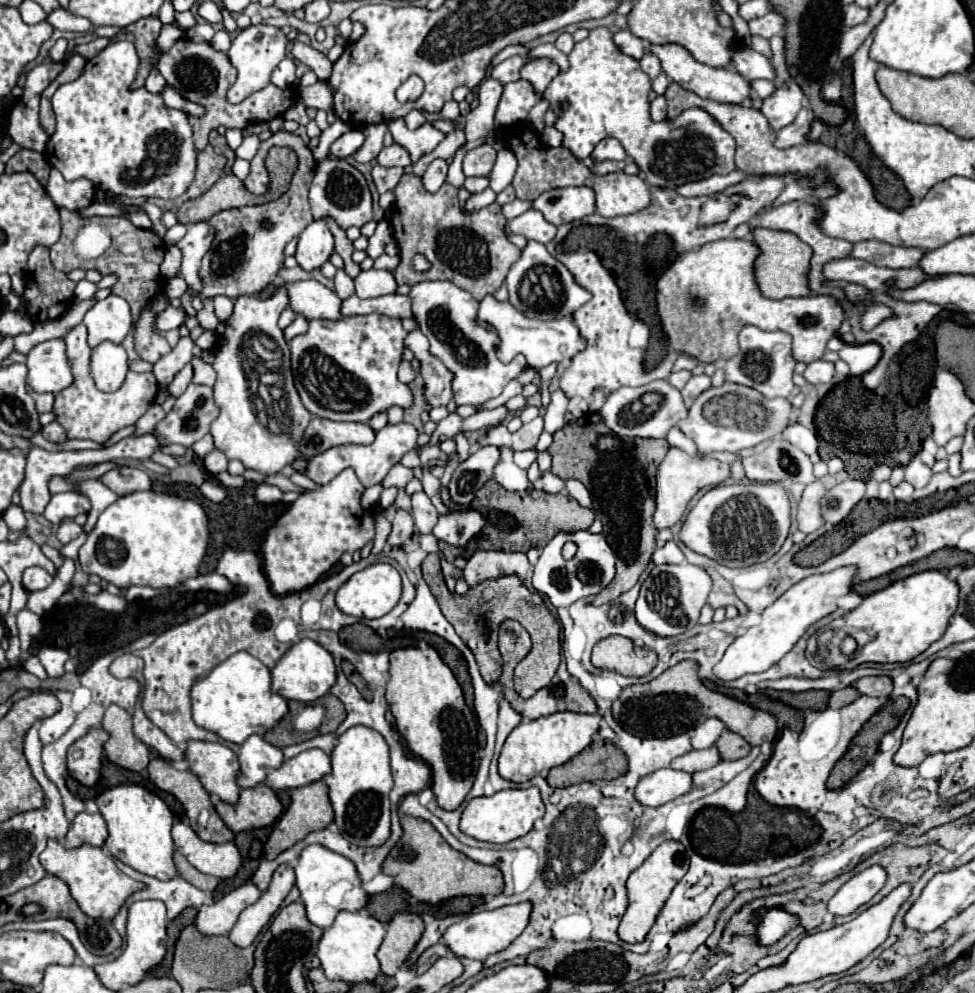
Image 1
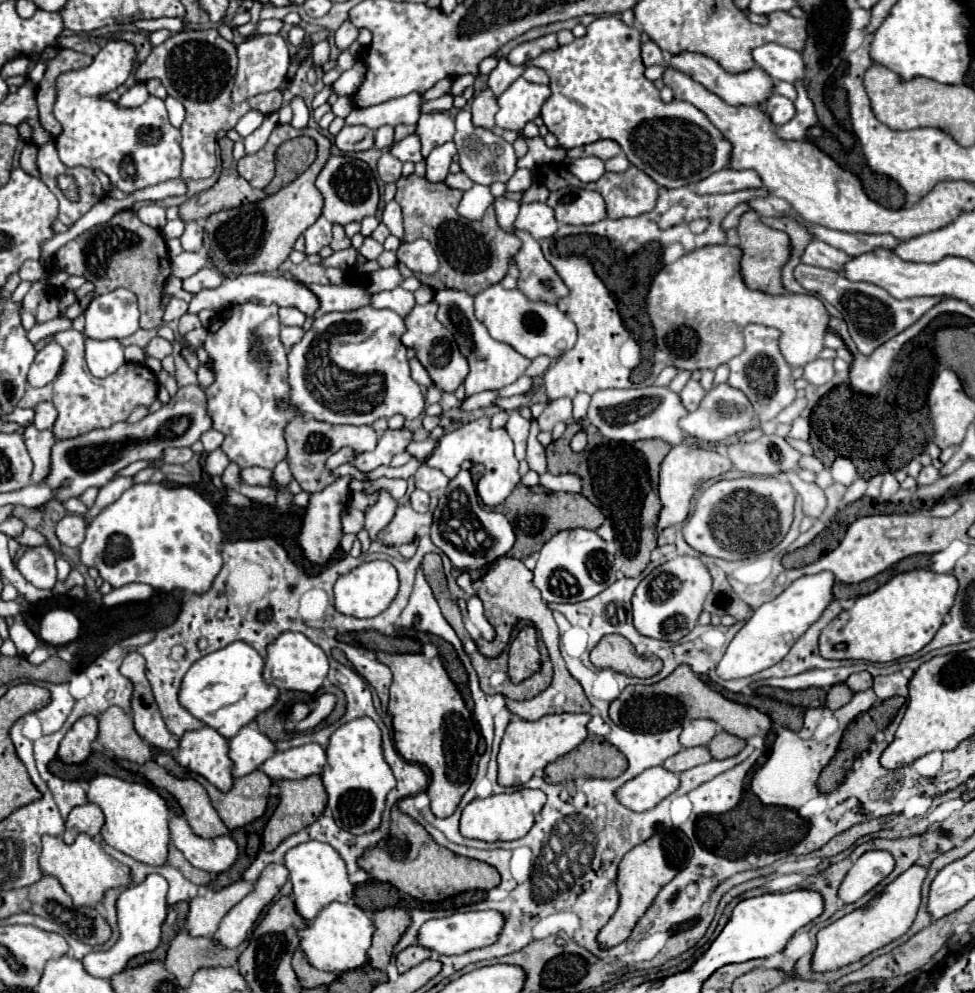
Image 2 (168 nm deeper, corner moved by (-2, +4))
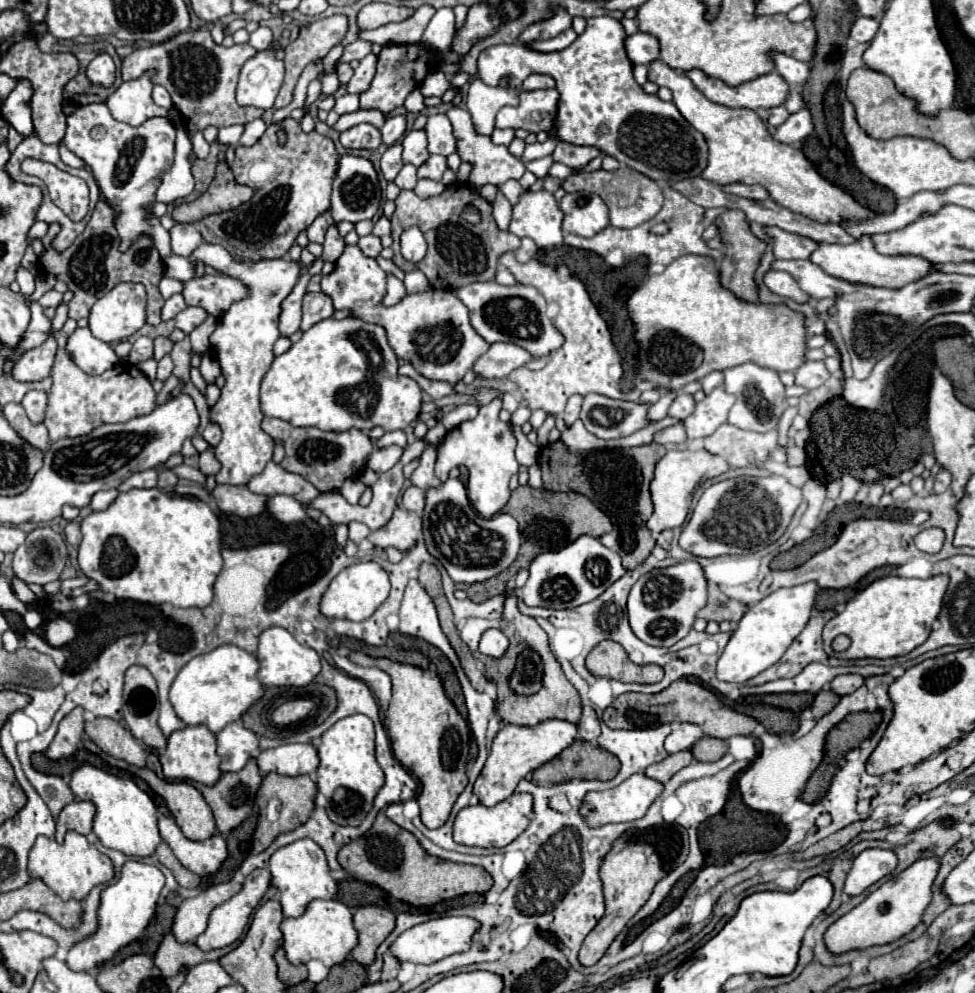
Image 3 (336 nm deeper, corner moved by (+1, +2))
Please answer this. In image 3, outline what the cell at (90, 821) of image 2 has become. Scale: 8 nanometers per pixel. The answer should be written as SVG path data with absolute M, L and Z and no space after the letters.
M75 800L71 804L67 804L59 818L57 818L57 836L55 840L61 842L65 832L75 830L83 836L87 836L93 830L93 818L95 818L95 806L93 802L83 802L83 800Z

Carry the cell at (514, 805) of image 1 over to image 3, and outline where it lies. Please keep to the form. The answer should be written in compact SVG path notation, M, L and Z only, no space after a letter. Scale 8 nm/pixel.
M513 794L507 800L487 808L483 804L477 806L465 806L453 824L453 838L459 844L467 844L467 846L481 846L481 848L503 848L507 844L511 844L527 826L533 814L533 796L529 794Z

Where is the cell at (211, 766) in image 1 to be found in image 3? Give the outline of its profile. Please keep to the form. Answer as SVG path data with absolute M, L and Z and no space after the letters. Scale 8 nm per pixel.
M203 724L177 730L167 738L167 748L159 756L161 766L163 766L163 774L169 780L193 780L193 782L199 782L199 784L213 786L223 776L223 772L219 770L221 758L217 756L215 748L217 748L215 734L211 734L209 728L205 728Z

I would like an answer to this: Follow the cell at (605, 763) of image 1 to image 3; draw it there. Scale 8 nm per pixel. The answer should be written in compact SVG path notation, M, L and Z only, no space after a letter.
M575 740L557 756L557 766L555 760L539 766L533 772L533 782L537 786L551 786L573 778L611 780L617 776L619 768L621 762L611 752L603 750L601 746L591 746L585 740Z

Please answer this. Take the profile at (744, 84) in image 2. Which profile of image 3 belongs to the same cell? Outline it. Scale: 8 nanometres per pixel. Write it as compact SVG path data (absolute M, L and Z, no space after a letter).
M697 68L685 74L711 102L729 108L749 108L749 110L773 108L785 102L789 90L787 82L775 70L739 86L729 86L723 80L711 78Z

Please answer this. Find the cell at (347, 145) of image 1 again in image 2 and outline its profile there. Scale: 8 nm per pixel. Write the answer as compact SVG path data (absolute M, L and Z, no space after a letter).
M344 126L334 142L342 152L370 150L374 146L374 130L366 126Z

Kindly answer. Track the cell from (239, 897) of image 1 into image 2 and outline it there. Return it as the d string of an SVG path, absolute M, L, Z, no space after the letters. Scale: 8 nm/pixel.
M238 880L238 882L224 886L218 892L192 898L190 910L188 910L188 934L210 938L216 932L220 918L224 918L224 914L228 914L228 910L252 890L254 890L252 882Z

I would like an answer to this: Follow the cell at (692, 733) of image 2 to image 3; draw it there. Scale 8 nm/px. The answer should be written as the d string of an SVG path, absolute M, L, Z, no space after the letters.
M672 722L670 727L671 733L665 738L665 750L669 754L691 750L693 744L705 736L697 724Z

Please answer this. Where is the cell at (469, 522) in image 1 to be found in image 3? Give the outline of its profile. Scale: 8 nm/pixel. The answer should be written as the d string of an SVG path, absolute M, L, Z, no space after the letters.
M449 478L441 488L425 492L423 534L427 550L445 566L453 582L473 584L497 576L507 570L519 552L519 526L511 514L497 514L493 518L479 516L467 498L465 486L459 478Z

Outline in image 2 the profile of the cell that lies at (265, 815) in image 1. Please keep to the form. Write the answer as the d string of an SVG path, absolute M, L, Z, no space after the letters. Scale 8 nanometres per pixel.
M262 770L236 778L230 792L220 792L202 776L196 776L196 780L206 788L212 806L230 830L246 826L264 814L268 802L266 794L272 786L272 780Z

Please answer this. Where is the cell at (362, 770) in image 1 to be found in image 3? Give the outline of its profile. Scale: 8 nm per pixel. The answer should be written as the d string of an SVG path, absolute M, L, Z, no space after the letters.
M347 716L335 722L323 736L319 744L319 770L317 788L327 798L327 814L339 826L359 826L367 812L373 808L377 792L385 784L385 774L375 758L375 728L373 722L363 716Z

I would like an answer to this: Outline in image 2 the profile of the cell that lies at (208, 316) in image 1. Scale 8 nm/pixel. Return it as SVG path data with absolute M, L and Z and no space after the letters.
M188 222L184 234L180 236L182 248L190 250L190 252L200 250L202 248L202 234L204 234L204 230L202 230L202 226L198 222Z

